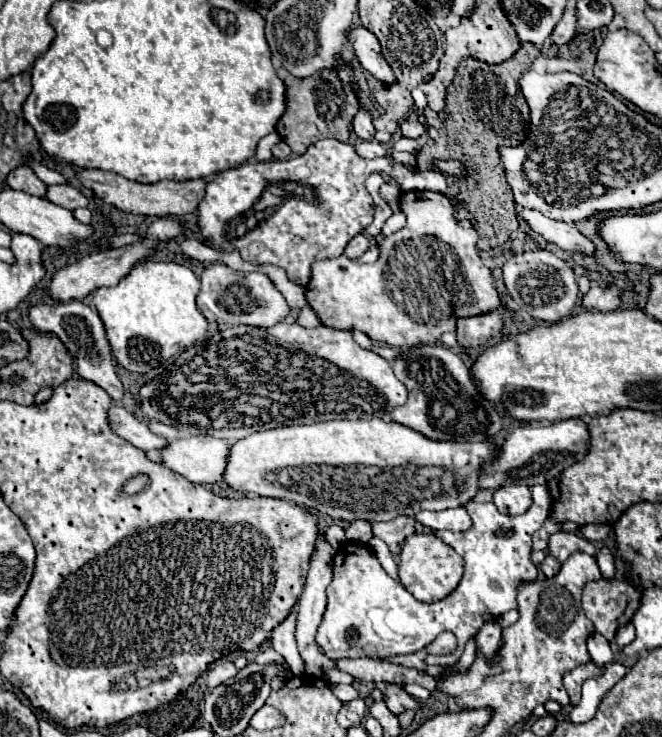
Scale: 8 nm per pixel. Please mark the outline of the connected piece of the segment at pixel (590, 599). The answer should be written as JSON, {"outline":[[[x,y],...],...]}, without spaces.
{"outline":[[[616,559],[616,575],[612,579],[602,579],[589,582],[583,589],[581,604],[586,617],[594,623],[596,633],[604,635],[608,641],[614,641],[616,631],[624,625],[628,625],[632,621],[632,615],[636,613],[636,609],[640,607],[640,599],[642,599],[642,589],[636,587],[630,579],[628,579],[628,563],[624,559]]]}

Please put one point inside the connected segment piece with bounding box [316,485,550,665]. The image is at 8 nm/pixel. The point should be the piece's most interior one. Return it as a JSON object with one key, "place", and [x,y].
{"place":[368,615]}

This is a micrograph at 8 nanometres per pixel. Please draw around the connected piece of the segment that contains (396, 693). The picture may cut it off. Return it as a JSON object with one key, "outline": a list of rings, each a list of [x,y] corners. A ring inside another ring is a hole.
{"outline":[[[386,685],[384,703],[394,715],[400,715],[408,709],[418,709],[420,707],[420,703],[414,697],[410,697],[400,685]]]}

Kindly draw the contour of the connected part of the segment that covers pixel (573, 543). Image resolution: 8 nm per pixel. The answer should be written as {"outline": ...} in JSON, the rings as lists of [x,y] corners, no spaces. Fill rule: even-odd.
{"outline":[[[554,533],[548,541],[548,549],[546,553],[556,557],[558,561],[566,561],[574,551],[582,551],[582,553],[588,553],[588,555],[596,555],[596,547],[592,541],[586,541],[584,537],[578,537],[576,533]]]}

